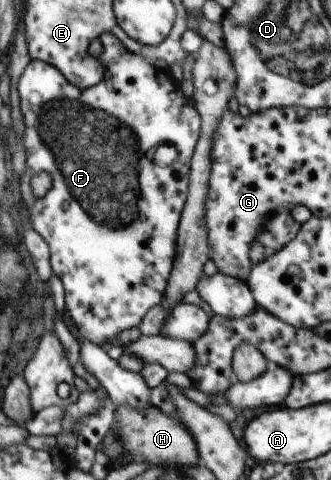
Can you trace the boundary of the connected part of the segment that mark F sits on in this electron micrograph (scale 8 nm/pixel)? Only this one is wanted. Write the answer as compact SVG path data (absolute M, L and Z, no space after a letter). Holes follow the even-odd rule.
M111 33L101 35L99 43L101 43L101 53L96 59L99 59L101 65L105 67L105 73L103 73L103 79L99 83L88 89L74 87L67 80L64 80L64 76L55 67L43 63L43 61L30 59L23 73L21 73L17 82L17 92L20 101L19 109L25 127L22 133L23 147L25 147L23 149L25 165L23 165L18 189L21 200L29 211L29 219L31 219L33 229L43 237L43 241L47 245L51 273L60 280L63 288L65 313L69 315L69 319L73 321L73 325L83 339L95 343L97 347L103 347L109 339L117 337L117 334L121 331L131 329L131 327L138 328L141 319L148 314L148 311L160 305L161 299L165 299L165 287L168 287L169 279L172 278L172 270L179 250L177 231L179 230L180 215L183 213L184 204L187 202L189 194L189 163L190 159L193 158L193 151L200 135L201 123L199 113L195 111L191 101L183 97L179 86L173 81L168 70L155 68L153 63L148 62L143 57L127 53L125 47L119 43L119 39L115 39ZM165 138L169 143L175 143L177 159L171 165L157 167L149 159L149 154L157 147L159 141ZM37 173L47 173L49 179L51 179L51 187L43 197L35 197L29 186L31 177L37 175Z

